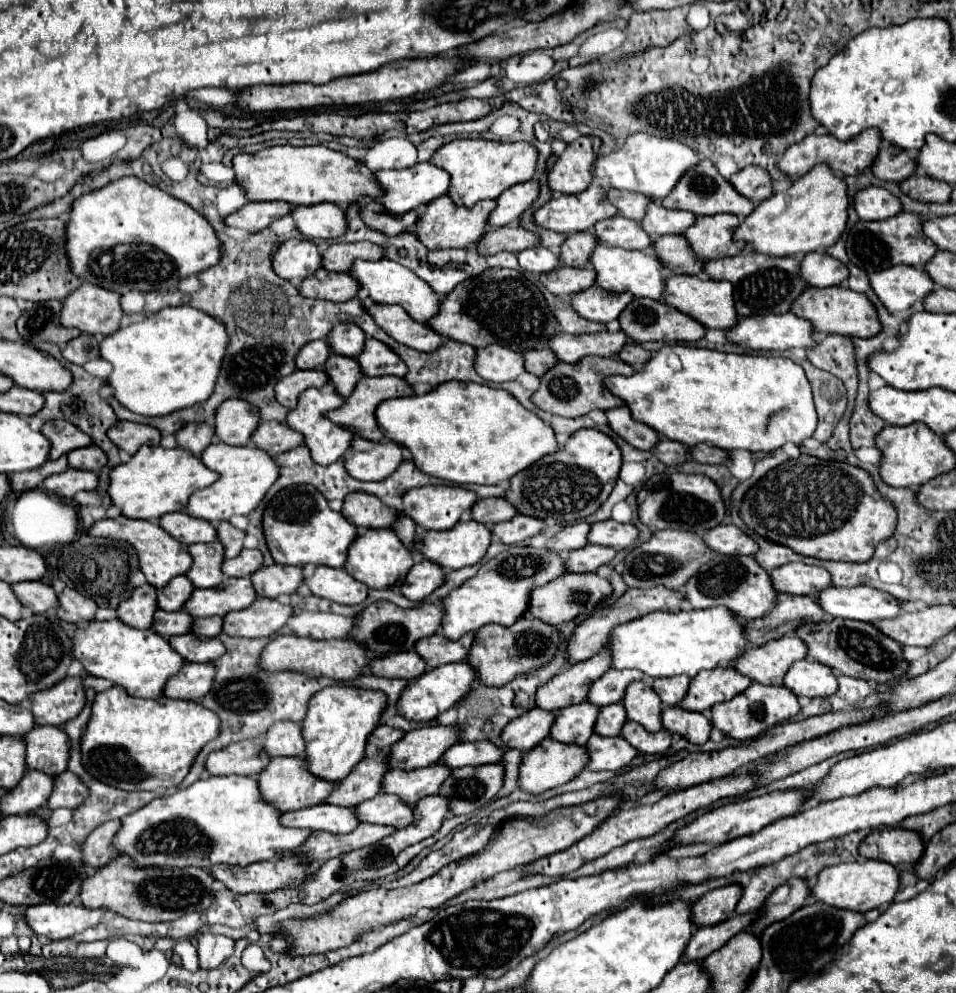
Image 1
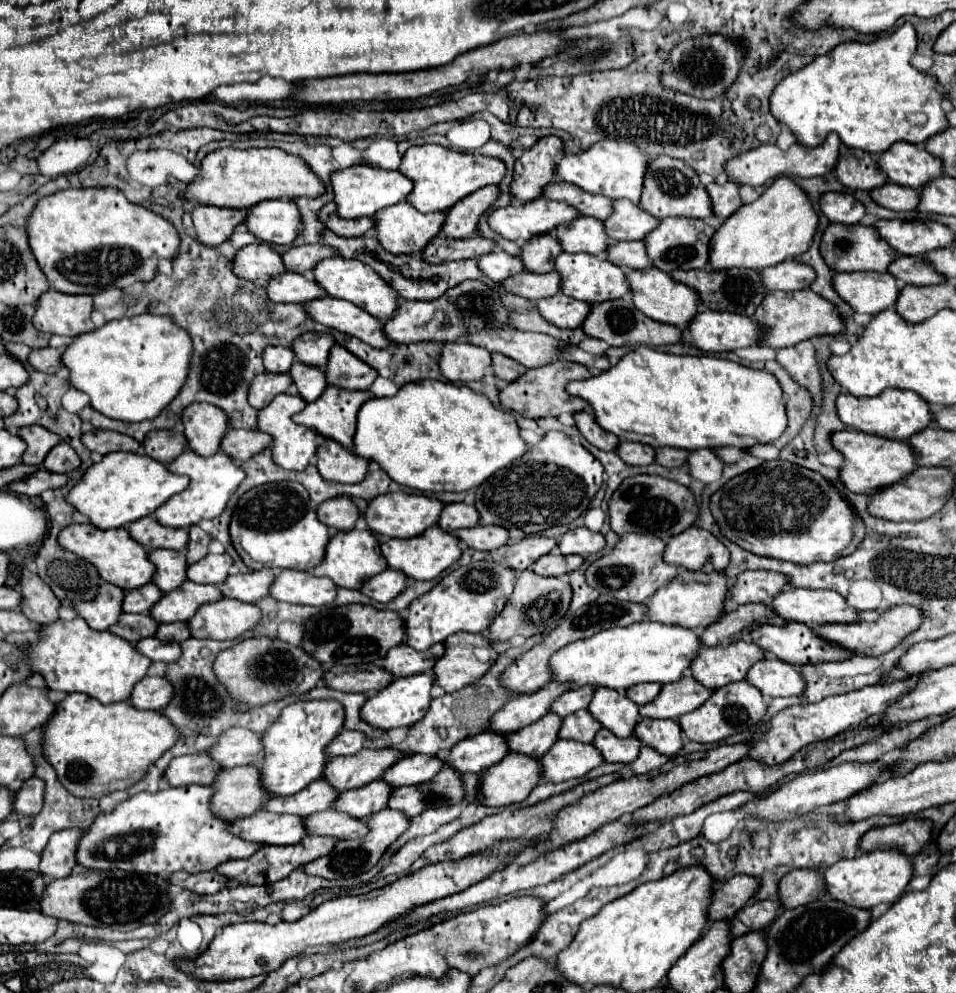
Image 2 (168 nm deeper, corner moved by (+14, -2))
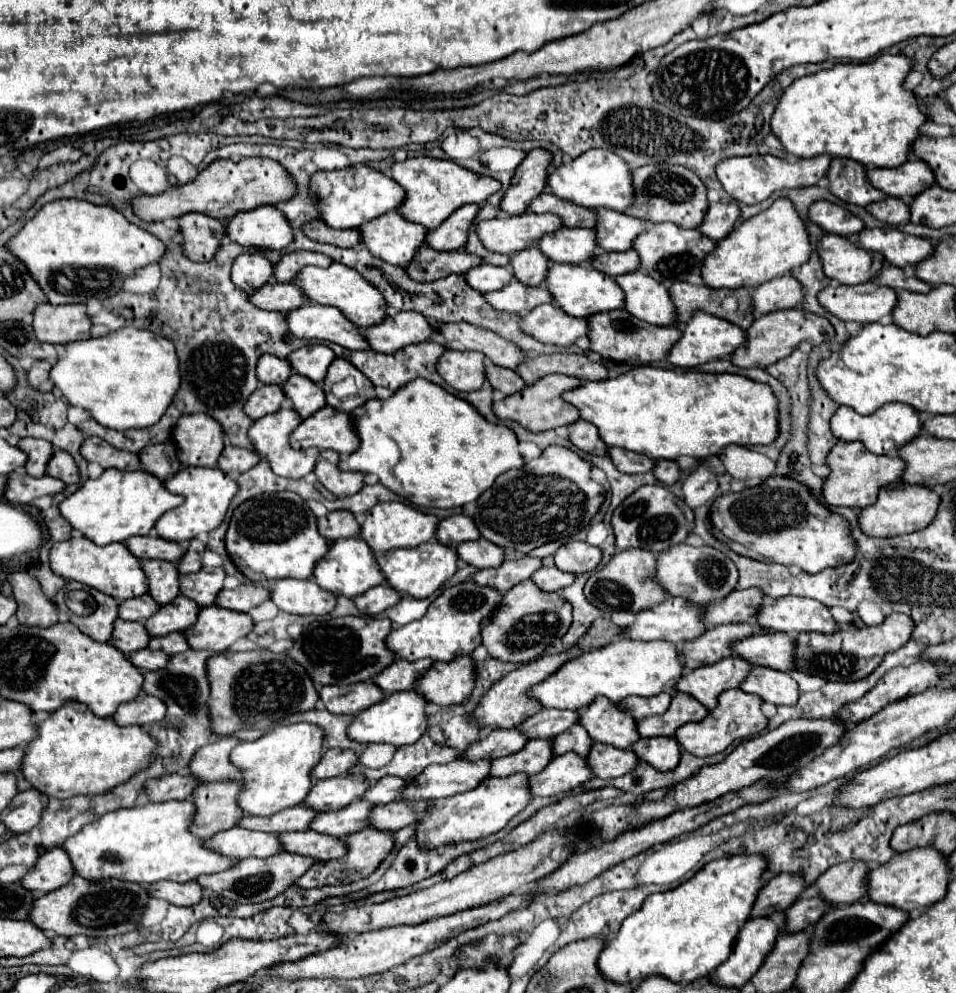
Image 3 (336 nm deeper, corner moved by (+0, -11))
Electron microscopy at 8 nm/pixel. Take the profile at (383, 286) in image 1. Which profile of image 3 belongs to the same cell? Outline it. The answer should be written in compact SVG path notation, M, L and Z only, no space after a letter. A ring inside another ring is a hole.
M332 263L326 269L320 269L320 267L300 269L300 273L296 273L292 283L300 287L300 291L308 303L336 307L342 311L342 315L346 315L348 321L352 321L354 325L358 325L362 329L376 325L378 321L382 321L382 317L386 317L386 301L380 295L380 291L376 287L372 287L360 273L356 273L354 269L350 269L342 263Z

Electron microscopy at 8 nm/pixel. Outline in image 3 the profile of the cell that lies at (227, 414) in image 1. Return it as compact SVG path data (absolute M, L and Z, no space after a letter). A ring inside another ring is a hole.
M206 413L180 417L174 425L172 441L178 445L178 461L182 465L216 467L224 449L220 425Z

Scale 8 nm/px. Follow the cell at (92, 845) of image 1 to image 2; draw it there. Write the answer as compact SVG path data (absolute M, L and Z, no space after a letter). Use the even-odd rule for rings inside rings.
M62 830L50 838L38 868L44 876L64 878L68 872L72 872L76 866L76 840L80 840L80 832L84 830Z

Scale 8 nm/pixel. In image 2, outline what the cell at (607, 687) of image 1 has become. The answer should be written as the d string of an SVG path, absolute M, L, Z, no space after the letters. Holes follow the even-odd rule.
M584 686L584 688L574 688L574 690L570 690L570 692L564 692L554 704L552 704L552 708L550 708L550 712L554 712L554 714L558 714L558 716L570 716L572 712L578 712L578 710L582 710L582 708L588 708L588 700L592 700L592 692L594 692L596 688L588 688L588 686Z

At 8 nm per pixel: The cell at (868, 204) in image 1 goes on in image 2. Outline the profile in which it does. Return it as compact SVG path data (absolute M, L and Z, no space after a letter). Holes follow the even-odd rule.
M826 192L820 196L820 210L828 216L830 222L840 224L858 224L866 208L848 192Z

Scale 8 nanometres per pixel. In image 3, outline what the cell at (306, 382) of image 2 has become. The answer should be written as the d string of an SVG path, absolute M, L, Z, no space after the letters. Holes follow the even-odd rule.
M292 373L292 377L288 377L286 385L282 385L284 395L294 403L294 411L306 419L312 413L316 413L318 409L322 409L326 405L326 397L322 387L318 387L316 383L312 383L310 379Z

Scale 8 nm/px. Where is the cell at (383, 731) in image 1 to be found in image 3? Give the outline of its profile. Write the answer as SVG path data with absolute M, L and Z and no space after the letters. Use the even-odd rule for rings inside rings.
M328 749L322 753L318 765L312 769L310 779L322 781L322 779L344 775L356 761L358 757L350 749Z

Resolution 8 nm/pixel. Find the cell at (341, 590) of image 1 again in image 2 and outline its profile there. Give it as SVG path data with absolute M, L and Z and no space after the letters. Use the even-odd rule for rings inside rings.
M282 570L270 590L270 596L290 604L326 606L336 600L338 586L328 578L312 576L300 570Z

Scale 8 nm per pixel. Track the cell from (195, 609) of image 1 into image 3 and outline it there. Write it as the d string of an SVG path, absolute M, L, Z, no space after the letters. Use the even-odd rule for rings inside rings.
M178 595L170 605L162 605L158 613L154 613L150 619L146 619L146 631L152 637L162 637L174 631L184 631L186 627L194 625L198 615L198 605L190 601L184 595Z

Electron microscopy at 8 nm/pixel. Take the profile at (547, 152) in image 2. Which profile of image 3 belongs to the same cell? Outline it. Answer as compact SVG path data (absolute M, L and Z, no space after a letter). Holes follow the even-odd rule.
M532 149L516 167L512 183L500 201L500 209L510 215L524 213L534 197L546 187L546 171L550 165L550 153L546 149Z

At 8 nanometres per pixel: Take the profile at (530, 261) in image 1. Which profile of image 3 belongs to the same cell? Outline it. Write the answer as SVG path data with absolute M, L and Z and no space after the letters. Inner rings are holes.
M482 263L482 265L466 271L464 277L466 277L466 283L470 287L474 287L474 291L486 293L486 291L498 291L504 285L508 285L512 279L512 273L504 267L494 267L494 265Z

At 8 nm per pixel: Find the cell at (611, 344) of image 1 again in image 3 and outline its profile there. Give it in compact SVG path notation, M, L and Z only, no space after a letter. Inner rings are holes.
M440 323L434 325L444 339L444 347L452 351L478 351L486 355L494 365L514 369L522 359L522 351L510 343L502 341L496 333L480 329L470 323Z

